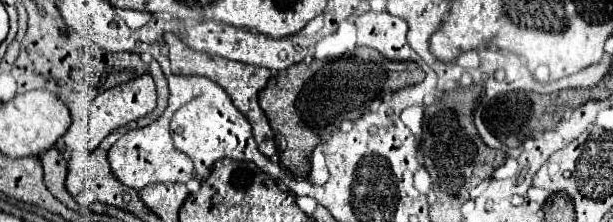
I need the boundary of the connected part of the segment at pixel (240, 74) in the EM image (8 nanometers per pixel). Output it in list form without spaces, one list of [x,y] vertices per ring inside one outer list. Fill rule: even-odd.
[[[164,33],[164,41],[170,49],[170,67],[172,73],[182,73],[182,75],[202,75],[212,79],[214,83],[218,83],[232,99],[234,107],[250,121],[252,125],[252,133],[254,139],[258,143],[258,149],[262,155],[272,157],[276,153],[276,145],[274,145],[274,133],[268,125],[268,119],[264,115],[264,111],[258,105],[258,91],[266,87],[268,79],[270,79],[270,69],[266,67],[256,67],[256,65],[246,65],[246,63],[236,63],[236,61],[228,61],[224,57],[216,57],[216,55],[208,55],[208,53],[200,53],[200,51],[192,51],[190,47],[186,47],[174,33]]]

